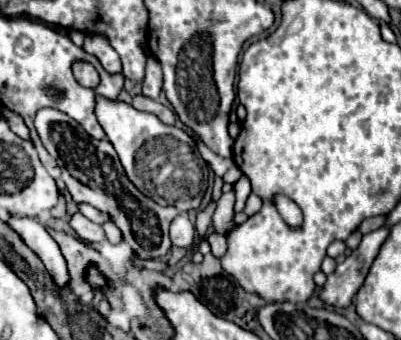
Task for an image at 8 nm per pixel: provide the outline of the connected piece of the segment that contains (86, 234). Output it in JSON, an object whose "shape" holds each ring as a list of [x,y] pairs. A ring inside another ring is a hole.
{"shape":[[[76,212],[76,214],[70,218],[70,228],[78,234],[80,240],[84,240],[84,242],[88,242],[88,244],[98,244],[98,242],[104,242],[104,240],[106,240],[102,226],[90,222],[90,220],[84,218],[80,212]]]}

